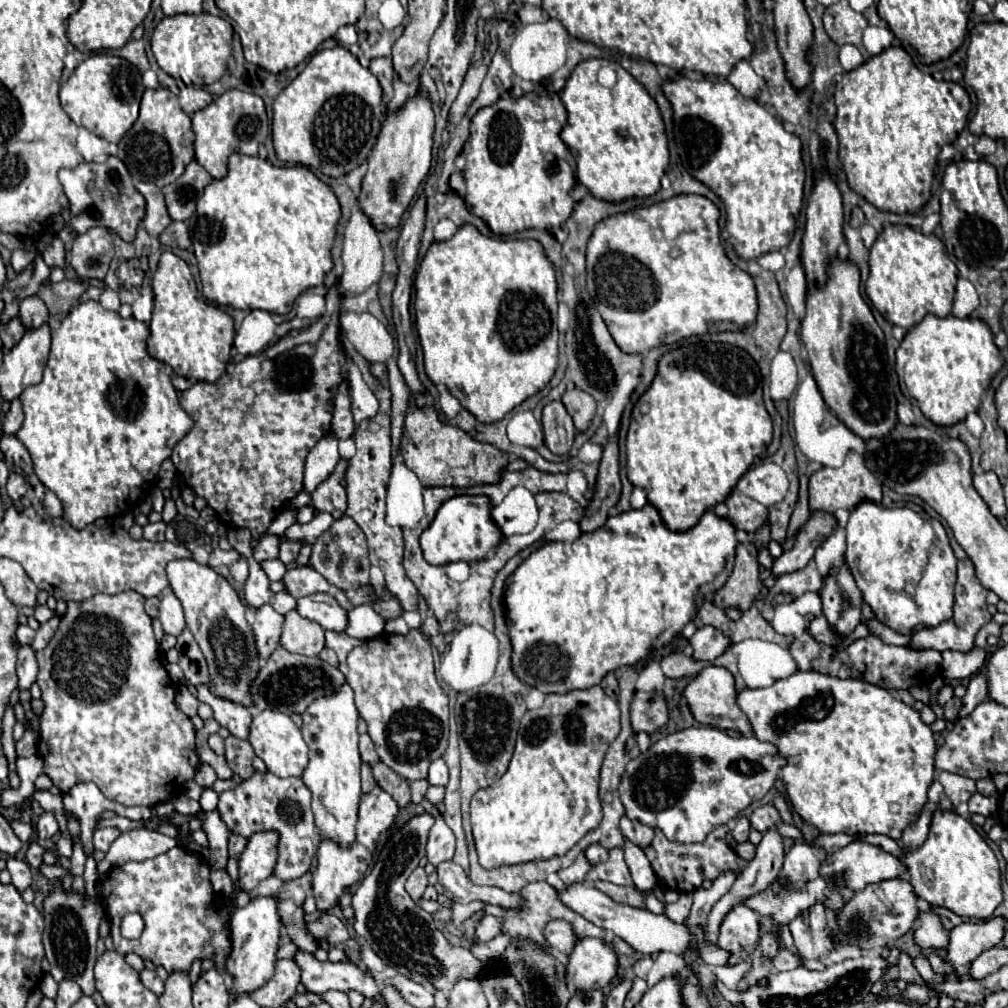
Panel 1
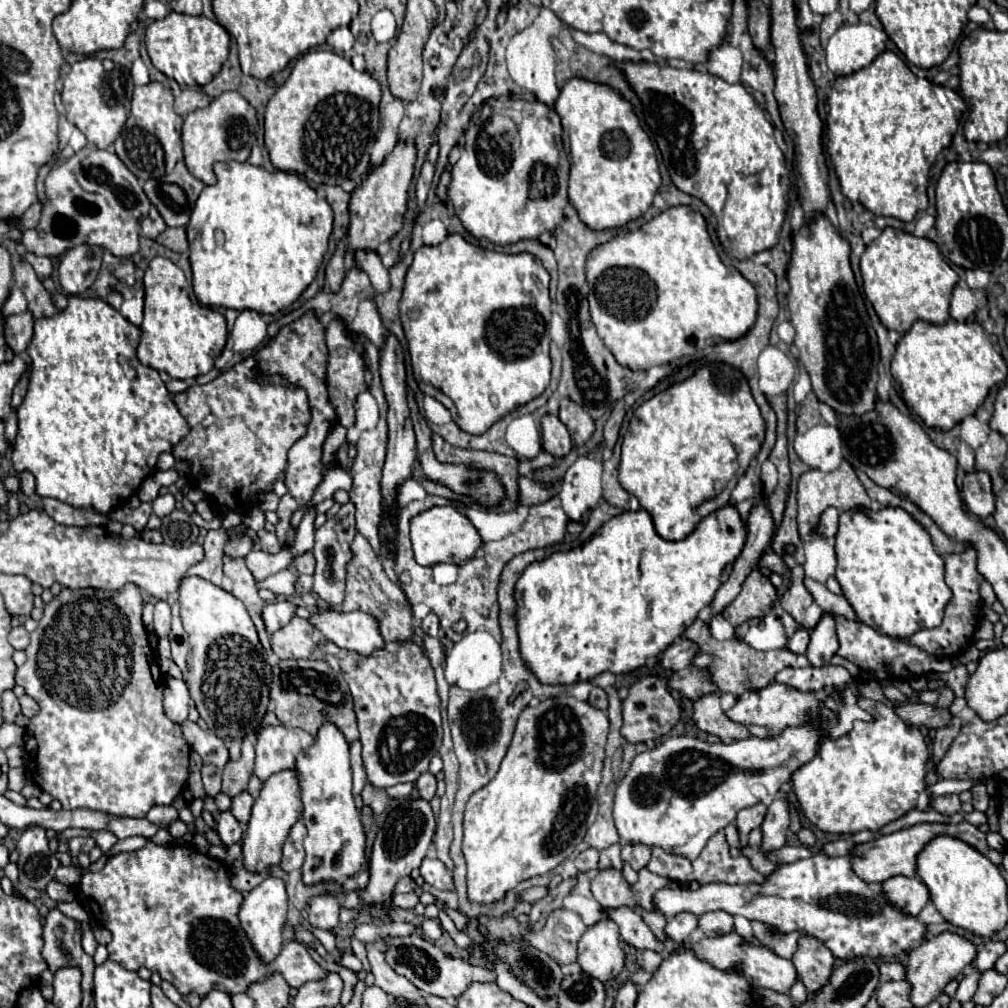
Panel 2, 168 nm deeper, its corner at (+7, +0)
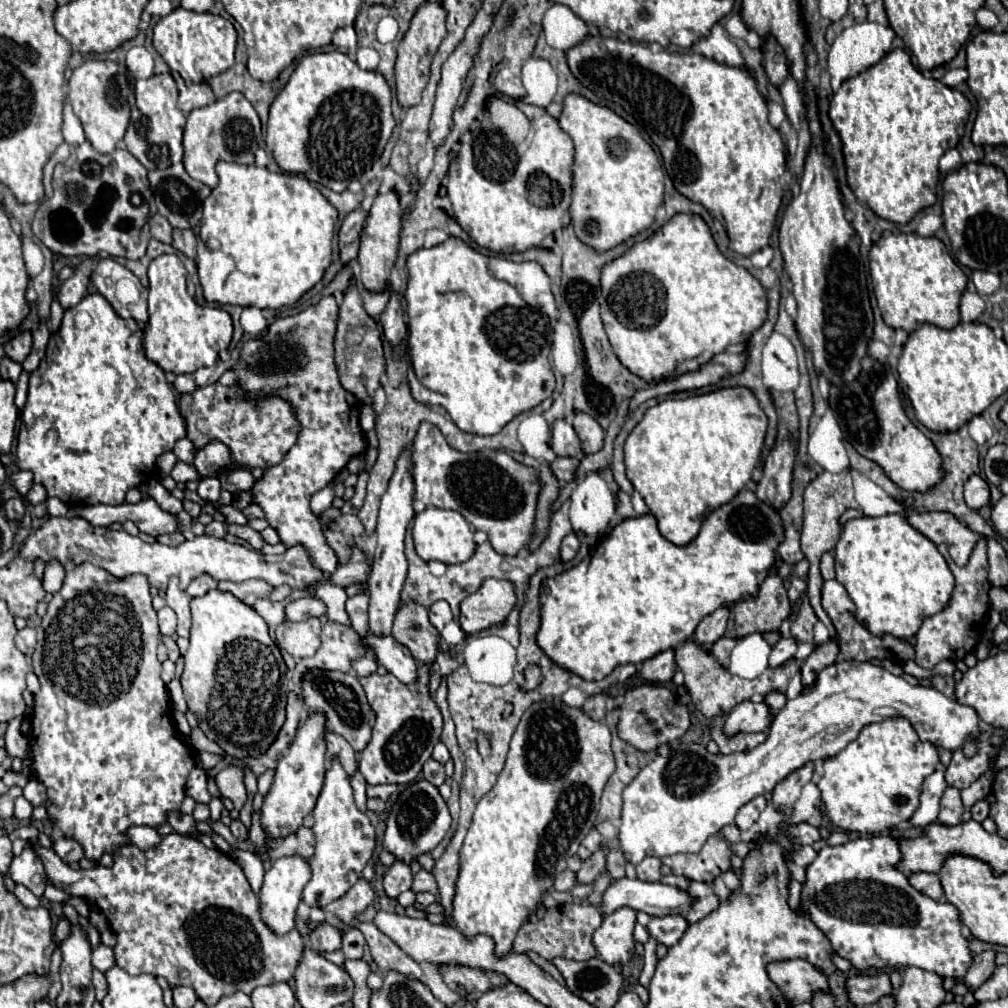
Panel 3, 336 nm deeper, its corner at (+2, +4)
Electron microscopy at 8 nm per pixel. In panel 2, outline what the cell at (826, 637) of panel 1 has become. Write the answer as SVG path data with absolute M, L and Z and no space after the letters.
M799 628L787 642L787 648L795 654L805 654L807 646L809 646L809 630L805 628Z

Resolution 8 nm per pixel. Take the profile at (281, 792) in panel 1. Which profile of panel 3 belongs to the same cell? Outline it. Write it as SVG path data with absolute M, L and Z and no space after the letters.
M302 826L296 832L296 836L298 836L298 850L296 850L296 854L310 858L314 854L314 832L310 828Z

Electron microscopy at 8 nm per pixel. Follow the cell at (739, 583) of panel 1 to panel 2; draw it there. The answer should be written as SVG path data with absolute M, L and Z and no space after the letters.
M753 568L751 574L745 578L737 598L731 604L727 604L721 614L733 626L739 626L749 618L763 616L775 600L777 600L777 592L769 582L769 578L763 576L757 568Z

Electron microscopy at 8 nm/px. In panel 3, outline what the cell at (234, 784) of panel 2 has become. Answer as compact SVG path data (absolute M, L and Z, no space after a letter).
M228 766L224 770L220 770L216 774L216 786L220 790L220 794L228 800L232 800L234 808L240 810L246 802L246 788L244 788L244 776L242 776L242 770L236 768L236 766Z

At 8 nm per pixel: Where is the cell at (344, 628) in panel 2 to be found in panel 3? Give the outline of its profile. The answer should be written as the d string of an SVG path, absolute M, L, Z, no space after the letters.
M370 636L364 640L368 648L376 650L378 662L392 672L402 684L414 684L418 678L418 664L412 658L410 650L398 644L392 636Z

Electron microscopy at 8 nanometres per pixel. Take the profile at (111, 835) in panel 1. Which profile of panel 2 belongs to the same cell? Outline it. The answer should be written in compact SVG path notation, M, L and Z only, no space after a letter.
M77 836L77 838L69 840L69 846L71 846L71 856L77 856L79 852L93 850L97 846L97 842L93 836Z

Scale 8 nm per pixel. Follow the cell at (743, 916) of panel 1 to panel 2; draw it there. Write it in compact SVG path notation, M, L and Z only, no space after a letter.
M721 910L701 914L699 916L699 930L705 936L713 936L713 938L729 934L729 932L733 932L733 916L727 912L721 912Z

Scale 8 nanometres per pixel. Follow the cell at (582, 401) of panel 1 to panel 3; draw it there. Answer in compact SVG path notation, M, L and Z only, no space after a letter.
M576 412L572 426L574 426L574 430L576 430L576 434L578 434L580 442L582 442L584 454L594 454L594 452L598 452L602 448L604 430L592 416L586 416L584 412Z

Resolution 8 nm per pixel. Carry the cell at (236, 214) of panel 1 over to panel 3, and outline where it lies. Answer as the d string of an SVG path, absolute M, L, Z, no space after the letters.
M218 162L216 164L216 174L218 174L220 182L212 190L212 194L204 200L204 216L202 216L202 222L200 222L200 228L198 228L198 258L196 258L196 266L198 266L198 276L200 276L202 290L204 290L204 298L208 302L256 306L256 308L280 308L280 306L294 304L304 292L308 292L312 286L316 286L322 280L326 268L332 262L332 239L336 220L338 220L337 210L320 194L320 190L314 188L304 176L284 174L284 172L274 174L274 172L266 170L266 168L242 166L242 164L230 164L230 162Z

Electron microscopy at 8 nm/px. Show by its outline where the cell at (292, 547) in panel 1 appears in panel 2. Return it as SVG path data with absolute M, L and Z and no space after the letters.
M259 530L257 534L259 534L259 548L261 548L261 550L271 552L271 554L277 554L277 552L283 548L275 534L271 534L271 532L267 532L267 530Z

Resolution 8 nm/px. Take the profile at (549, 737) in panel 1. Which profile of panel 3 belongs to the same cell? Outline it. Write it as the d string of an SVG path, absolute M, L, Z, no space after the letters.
M558 698L552 702L536 702L522 714L510 742L506 766L494 788L478 802L472 826L460 848L452 924L466 938L478 934L490 936L496 956L506 956L512 950L518 928L536 910L544 892L552 890L554 876L566 870L568 858L578 852L580 842L594 828L600 794L612 772L614 754L610 750L610 730L604 722L594 722L582 710L562 704Z

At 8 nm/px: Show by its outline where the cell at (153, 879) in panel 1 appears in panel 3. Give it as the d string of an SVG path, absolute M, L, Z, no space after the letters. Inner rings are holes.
M174 832L164 836L158 848L150 850L126 844L114 852L112 868L96 866L94 870L72 870L54 850L42 846L34 846L34 850L46 868L48 884L86 898L102 910L118 938L114 946L116 964L128 974L162 976L172 988L188 986L206 1006L216 1004L222 996L230 996L238 990L250 994L256 986L288 982L294 976L294 968L302 956L302 936L298 930L294 928L284 936L272 932L260 916L260 902L238 862L228 860L230 856L220 850L206 848L196 838ZM180 970L186 970L188 976L182 978Z

